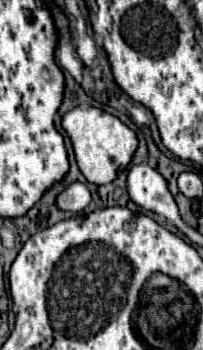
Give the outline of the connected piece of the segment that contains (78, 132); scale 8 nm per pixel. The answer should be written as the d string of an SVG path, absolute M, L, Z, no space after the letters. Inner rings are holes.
M76 107L68 111L62 117L62 127L70 135L82 175L88 179L88 183L94 185L112 183L130 165L138 149L136 133L130 127L126 127L118 117L104 113L102 109L96 107Z

